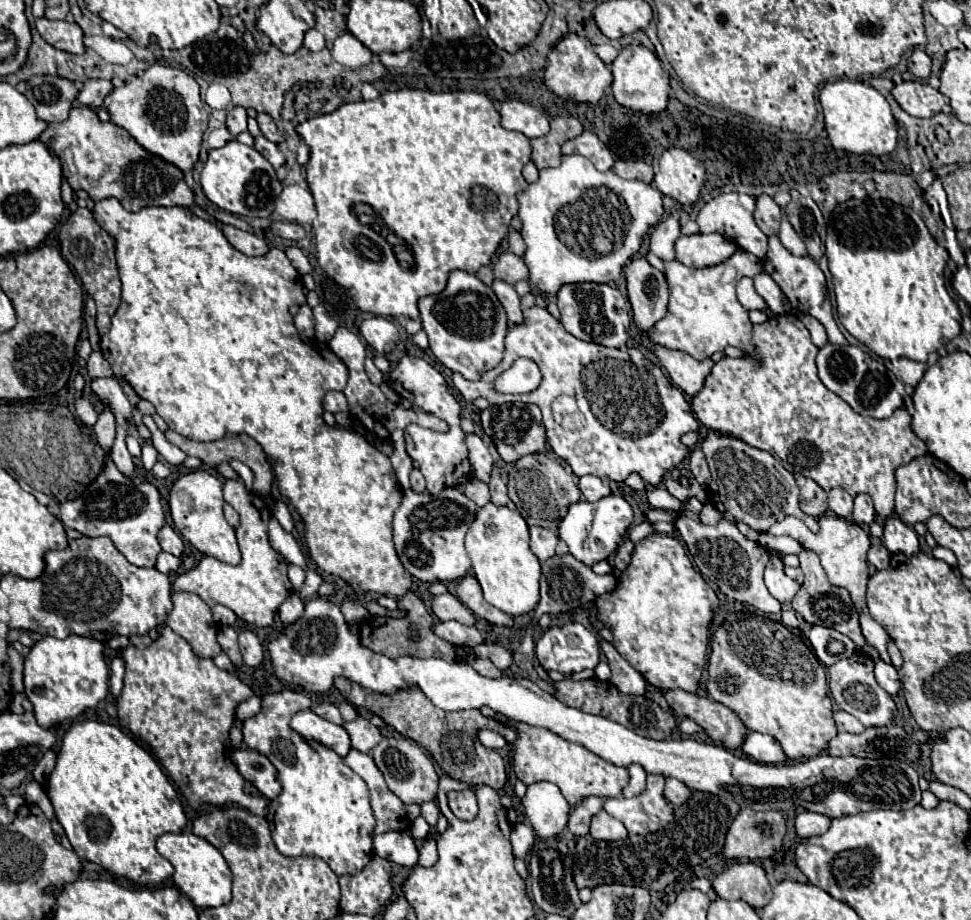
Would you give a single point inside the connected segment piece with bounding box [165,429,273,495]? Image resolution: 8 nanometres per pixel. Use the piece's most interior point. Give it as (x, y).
(242, 447)

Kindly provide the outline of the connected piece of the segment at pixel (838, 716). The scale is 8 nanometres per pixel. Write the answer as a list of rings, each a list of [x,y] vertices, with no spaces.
[[[835,711],[835,715],[833,715],[833,719],[835,719],[835,723],[837,723],[837,729],[843,733],[863,733],[865,731],[865,727],[853,717],[853,715],[849,715],[849,713],[845,713],[845,711]]]

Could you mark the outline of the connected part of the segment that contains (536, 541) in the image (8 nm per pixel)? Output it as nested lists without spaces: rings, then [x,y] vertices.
[[[529,527],[529,545],[531,551],[539,557],[539,561],[545,561],[549,557],[555,555],[555,547],[557,547],[557,535],[551,533],[549,529],[543,527]]]

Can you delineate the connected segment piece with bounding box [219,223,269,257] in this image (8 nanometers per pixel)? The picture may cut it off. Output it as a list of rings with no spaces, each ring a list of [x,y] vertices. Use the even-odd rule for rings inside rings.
[[[219,223],[227,241],[241,253],[249,255],[249,257],[259,257],[259,255],[265,255],[269,253],[269,243],[263,239],[263,237],[257,237],[253,233],[245,233],[245,231],[239,231],[235,227],[229,227],[229,225],[223,225]]]

